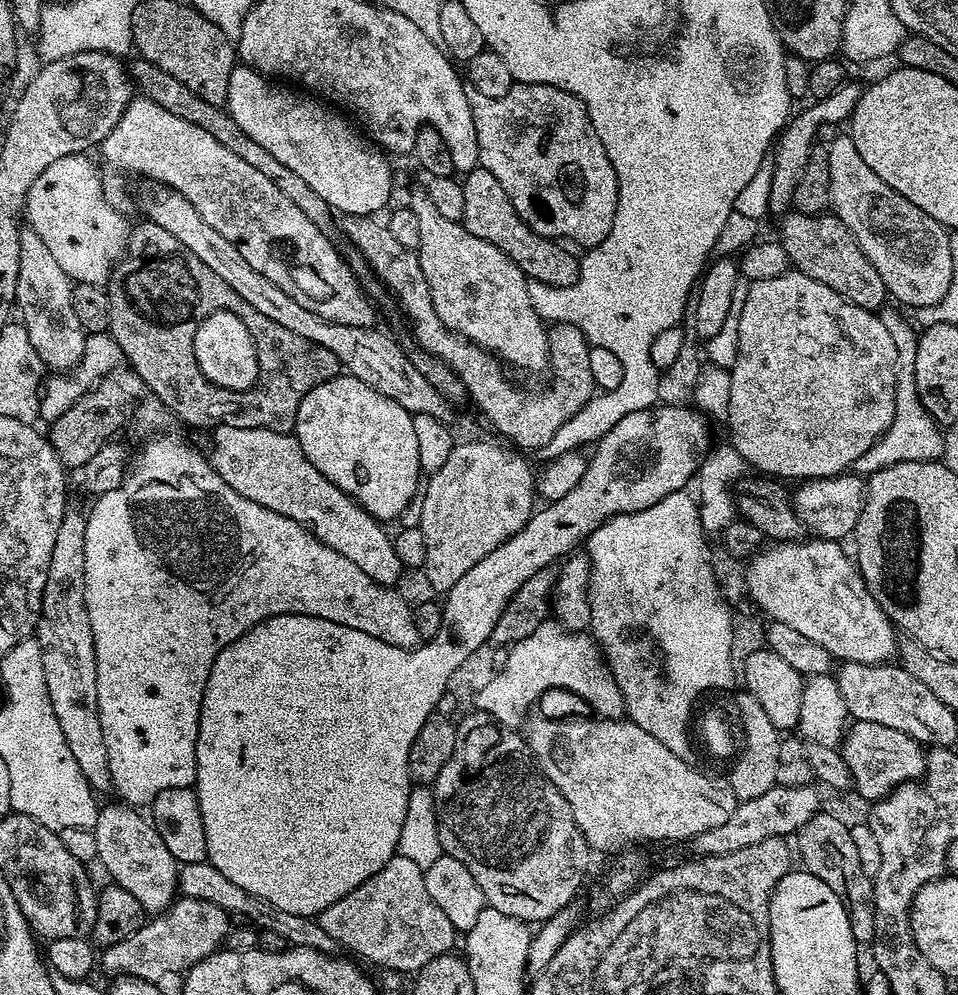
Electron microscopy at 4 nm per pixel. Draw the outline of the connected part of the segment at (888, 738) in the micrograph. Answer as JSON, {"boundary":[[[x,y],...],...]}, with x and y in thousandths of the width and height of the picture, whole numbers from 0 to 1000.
{"boundary":[[[892,725],[881,737],[879,757],[887,772],[892,795],[909,806],[928,800],[938,788],[959,785],[967,771],[967,756],[960,745],[916,726]]]}

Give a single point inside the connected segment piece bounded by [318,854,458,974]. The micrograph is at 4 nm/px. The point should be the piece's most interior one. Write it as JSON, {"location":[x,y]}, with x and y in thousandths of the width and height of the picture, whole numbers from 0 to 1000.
{"location":[407,925]}

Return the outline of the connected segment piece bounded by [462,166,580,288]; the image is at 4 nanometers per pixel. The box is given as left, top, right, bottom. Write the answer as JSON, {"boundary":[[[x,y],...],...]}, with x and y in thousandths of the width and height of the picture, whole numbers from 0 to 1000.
{"boundary":[[[498,167],[483,178],[482,184],[482,196],[486,202],[486,215],[482,224],[486,231],[491,231],[491,235],[495,235],[495,239],[503,239],[520,247],[520,251],[531,257],[552,281],[561,281],[576,289],[590,289],[605,278],[604,260],[600,256],[597,258],[589,250],[592,248],[577,238],[553,231],[553,227],[541,219],[541,211],[537,211],[532,199],[528,199],[528,191],[524,191],[520,179],[516,179],[511,171]]]}

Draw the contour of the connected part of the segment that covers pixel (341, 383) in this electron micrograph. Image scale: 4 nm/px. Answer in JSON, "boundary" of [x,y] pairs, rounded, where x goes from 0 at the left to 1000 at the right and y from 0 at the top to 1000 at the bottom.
{"boundary":[[[356,376],[328,388],[328,392],[315,400],[307,437],[319,460],[324,460],[324,464],[328,464],[328,468],[332,468],[332,472],[353,488],[353,492],[374,504],[390,522],[406,525],[412,524],[424,513],[441,486],[436,439],[432,437],[430,419],[430,415],[415,408],[415,404],[403,400],[403,396],[395,396],[395,392],[382,388],[382,384]]]}

